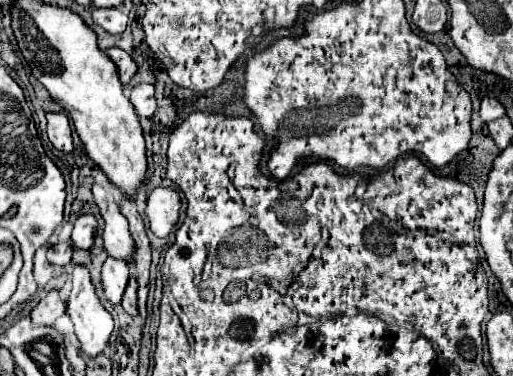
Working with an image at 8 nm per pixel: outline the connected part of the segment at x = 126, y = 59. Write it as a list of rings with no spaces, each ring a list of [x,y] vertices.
[[[109,48],[109,50],[105,50],[105,54],[115,62],[117,70],[119,70],[119,78],[121,78],[121,82],[127,86],[129,80],[131,80],[131,78],[135,76],[135,72],[137,72],[137,64],[133,62],[133,58],[131,58],[125,50],[121,50],[121,48]]]

